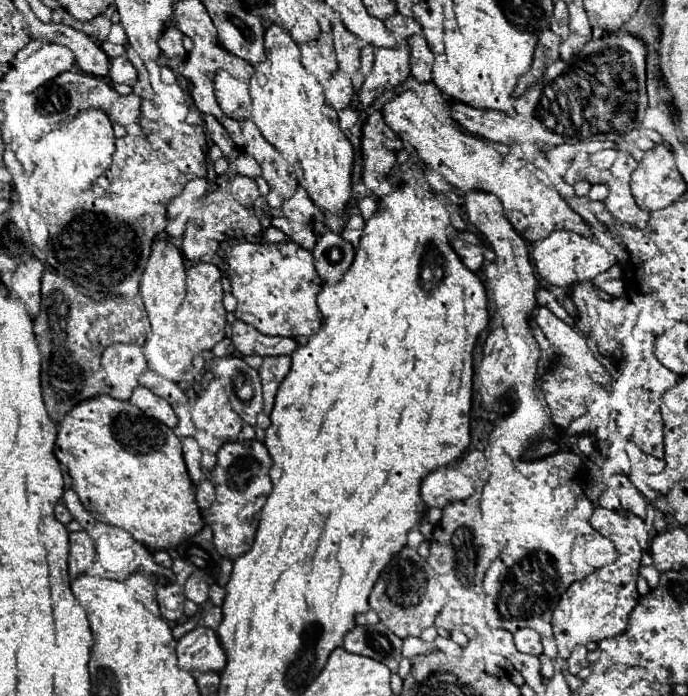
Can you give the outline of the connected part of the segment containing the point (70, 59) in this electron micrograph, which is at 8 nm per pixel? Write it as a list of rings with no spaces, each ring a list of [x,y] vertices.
[[[44,41],[36,53],[16,65],[16,77],[20,79],[20,85],[30,93],[62,71],[74,69],[74,65],[76,57],[68,47]]]

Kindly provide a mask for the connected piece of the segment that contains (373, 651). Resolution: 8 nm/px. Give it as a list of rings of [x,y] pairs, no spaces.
[[[382,623],[376,625],[354,625],[346,635],[344,635],[344,645],[346,651],[358,653],[372,657],[376,661],[382,661],[390,671],[396,671],[398,661],[402,659],[400,647],[402,641]]]

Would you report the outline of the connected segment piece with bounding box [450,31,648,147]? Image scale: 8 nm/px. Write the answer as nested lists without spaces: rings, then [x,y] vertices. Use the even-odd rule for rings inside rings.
[[[610,31],[598,39],[588,39],[568,61],[550,63],[542,79],[514,99],[516,115],[470,107],[468,103],[450,105],[450,115],[470,133],[506,145],[532,141],[554,147],[582,141],[618,141],[636,129],[648,109],[646,51],[642,39]]]

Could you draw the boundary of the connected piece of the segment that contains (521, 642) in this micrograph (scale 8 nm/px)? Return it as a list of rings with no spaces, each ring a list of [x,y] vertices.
[[[524,627],[524,629],[518,629],[514,633],[514,643],[516,647],[522,651],[522,653],[530,653],[530,655],[540,655],[542,653],[542,645],[540,645],[540,635],[530,629],[530,627]]]

